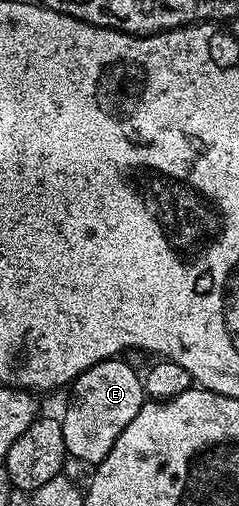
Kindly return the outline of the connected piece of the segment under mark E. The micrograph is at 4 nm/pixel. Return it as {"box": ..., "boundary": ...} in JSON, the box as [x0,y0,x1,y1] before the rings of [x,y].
{"box":[61,358,145,466],"boundary":[[[123,358],[102,360],[82,372],[70,385],[69,391],[71,401],[61,415],[68,457],[72,461],[98,466],[109,450],[113,450],[117,438],[121,438],[121,430],[137,418],[145,405],[142,375],[138,371],[135,373]]]}

